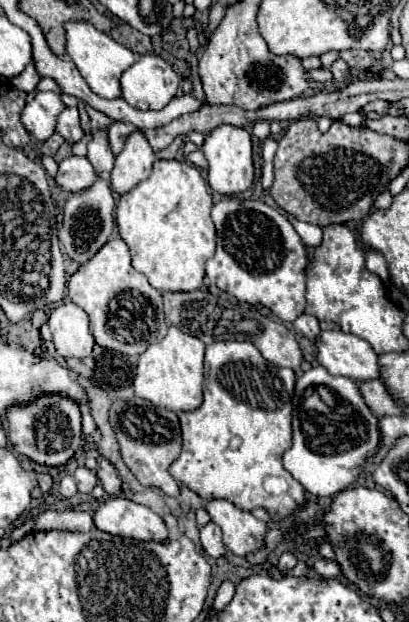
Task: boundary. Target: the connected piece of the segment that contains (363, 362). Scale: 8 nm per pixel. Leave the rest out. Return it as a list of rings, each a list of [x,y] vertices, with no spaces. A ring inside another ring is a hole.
[[[321,331],[313,343],[317,347],[317,363],[331,375],[343,375],[353,381],[379,377],[377,353],[367,341],[343,331]]]

